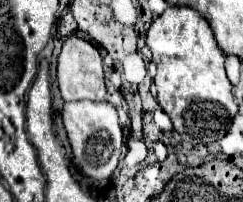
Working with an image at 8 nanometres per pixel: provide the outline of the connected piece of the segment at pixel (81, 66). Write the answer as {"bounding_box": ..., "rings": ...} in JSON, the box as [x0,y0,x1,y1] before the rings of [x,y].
{"bounding_box":[58,34,106,102],"rings":[[[72,34],[64,40],[58,56],[58,88],[66,102],[70,100],[104,100],[106,82],[100,50]]]}

